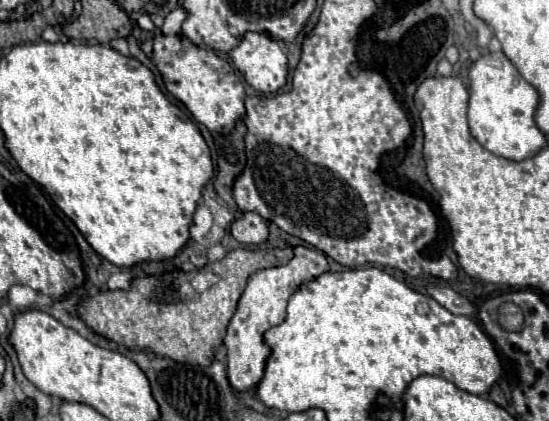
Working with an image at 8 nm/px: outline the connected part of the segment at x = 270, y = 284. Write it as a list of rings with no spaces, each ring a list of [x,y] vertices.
[[[301,245],[301,247],[295,247],[295,257],[287,265],[275,267],[275,269],[261,269],[251,275],[247,289],[239,299],[237,311],[229,323],[227,337],[225,337],[225,347],[227,347],[227,357],[229,357],[227,377],[229,377],[229,385],[233,387],[233,391],[237,393],[255,391],[257,383],[263,379],[265,363],[271,355],[271,347],[265,343],[265,337],[263,337],[265,331],[285,321],[287,301],[301,285],[305,285],[307,281],[313,281],[315,277],[327,271],[329,271],[327,257],[317,249]]]

